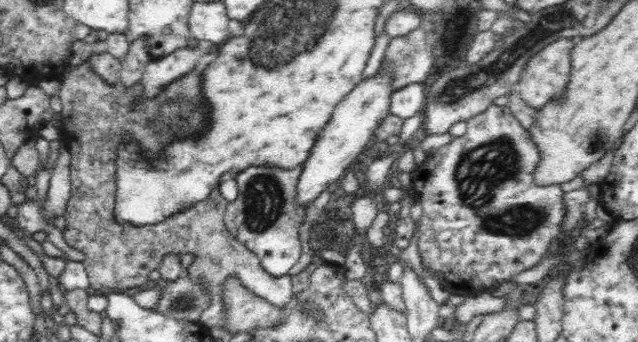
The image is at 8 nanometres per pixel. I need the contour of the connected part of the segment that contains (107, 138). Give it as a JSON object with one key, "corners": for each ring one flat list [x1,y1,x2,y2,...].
{"corners":[[90,57,84,58,84,62,76,62,72,66,72,71,61,81,59,97,62,103,61,124,68,134,67,149,71,151,71,196,65,210,66,224,62,229,64,241,69,247,84,253,83,265,89,280,89,291,100,294,102,290,113,288,121,290,140,286,148,279,152,270,159,268,161,260,168,254,182,255,194,254,196,262,188,268,188,274,192,278,203,278,205,288,213,293,218,290,228,277,236,277,244,287,252,291,256,296,266,299,266,301,276,305,282,312,291,311,294,306,303,308,303,312,308,311,316,322,320,322,322,311,313,302,302,302,299,304,297,293,293,292,292,276,284,275,274,277,260,265,256,254,248,251,241,243,238,243,228,232,224,223,224,216,228,202,224,200,220,190,213,190,208,196,208,200,198,202,192,210,185,211,184,214,172,215,172,218,164,220,157,225,144,225,134,227,130,225,120,225,117,223,115,215,115,200,117,196,117,175,116,160,120,153,120,146,128,142,128,138,138,138,139,146,143,150,145,158,154,158,164,144,174,140,176,136,180,138,200,138,200,134,206,130,208,122,208,112,212,112,204,100,202,94,202,72,204,66,195,66,190,74,186,73,175,81,163,86,154,98,144,97,144,91,140,89,142,81,136,82,132,86,124,86,120,80,115,83,105,83,100,75,92,69]]}

